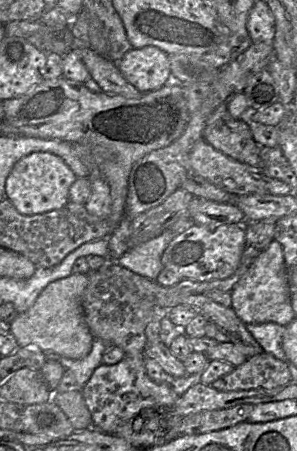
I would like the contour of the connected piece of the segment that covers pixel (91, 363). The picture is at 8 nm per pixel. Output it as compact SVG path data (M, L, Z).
M94 338L90 353L82 359L69 359L53 352L44 352L46 360L58 361L66 370L71 371L76 379L77 390L81 392L94 370L102 364L102 357L110 349L104 341Z

